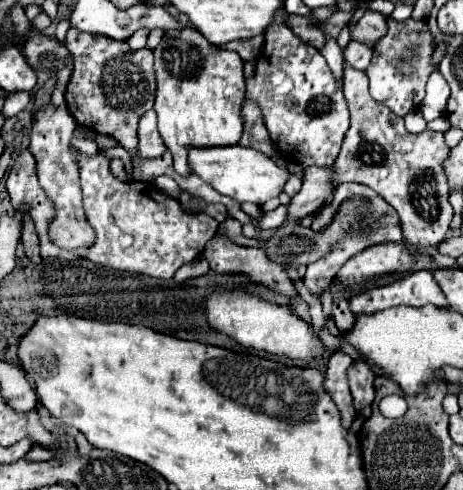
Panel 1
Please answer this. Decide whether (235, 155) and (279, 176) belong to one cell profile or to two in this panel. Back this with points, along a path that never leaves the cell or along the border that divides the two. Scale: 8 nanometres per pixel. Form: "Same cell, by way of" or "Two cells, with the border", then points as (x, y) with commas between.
Same cell, by way of (252, 180)

